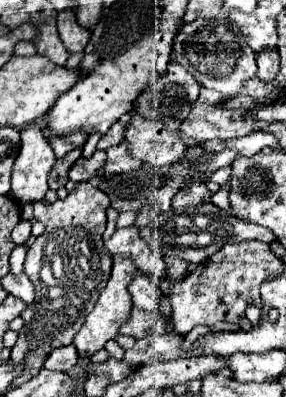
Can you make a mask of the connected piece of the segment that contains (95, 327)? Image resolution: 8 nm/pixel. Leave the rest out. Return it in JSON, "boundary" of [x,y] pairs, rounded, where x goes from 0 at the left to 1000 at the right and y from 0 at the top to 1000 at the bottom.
{"boundary":[[[399,645],[399,670],[392,670],[392,695],[371,715],[371,725],[357,730],[329,781],[301,796],[301,811],[294,821],[280,826],[280,836],[259,846],[252,866],[266,872],[273,882],[273,897],[280,902],[315,902],[322,892],[336,892],[343,882],[364,877],[364,866],[378,856],[399,856],[413,846],[413,831],[420,821],[448,806],[448,791],[462,781],[462,756],[455,756],[455,741],[448,741],[448,715],[455,715],[455,700],[462,700],[462,685],[476,680],[476,670],[462,665],[462,655],[434,650],[434,645]]]}

